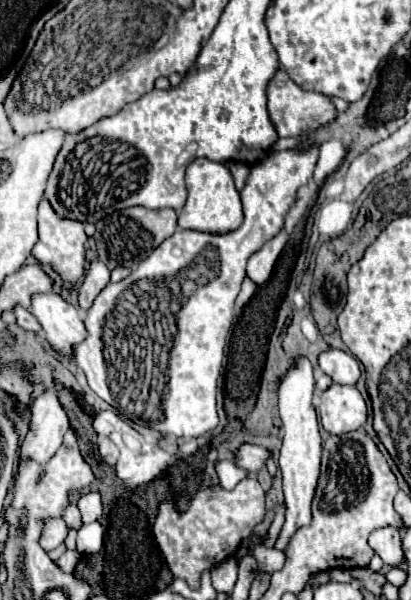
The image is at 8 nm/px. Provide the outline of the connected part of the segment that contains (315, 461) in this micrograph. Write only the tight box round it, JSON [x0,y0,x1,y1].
[276,358,322,550]

